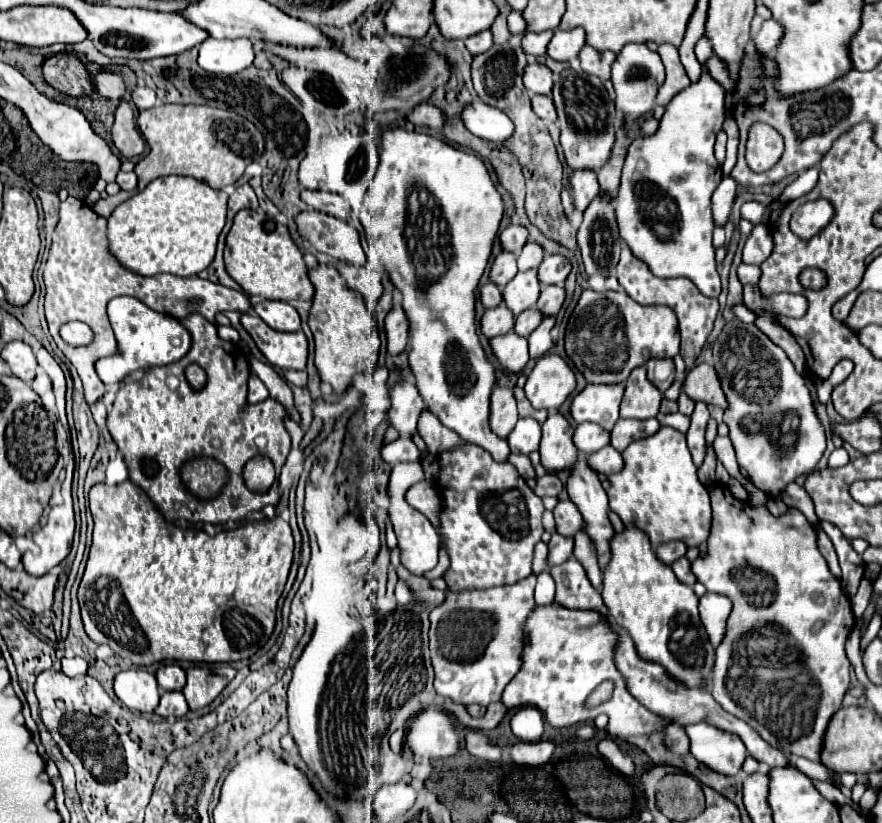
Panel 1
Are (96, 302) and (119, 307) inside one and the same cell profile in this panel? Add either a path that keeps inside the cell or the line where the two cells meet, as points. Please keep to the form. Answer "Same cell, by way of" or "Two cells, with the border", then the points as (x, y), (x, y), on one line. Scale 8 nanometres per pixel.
Two cells, with the border (116, 335), (114, 330), (112, 330), (112, 325), (107, 315), (107, 305), (114, 298), (118, 296), (133, 296), (144, 302), (147, 306)

